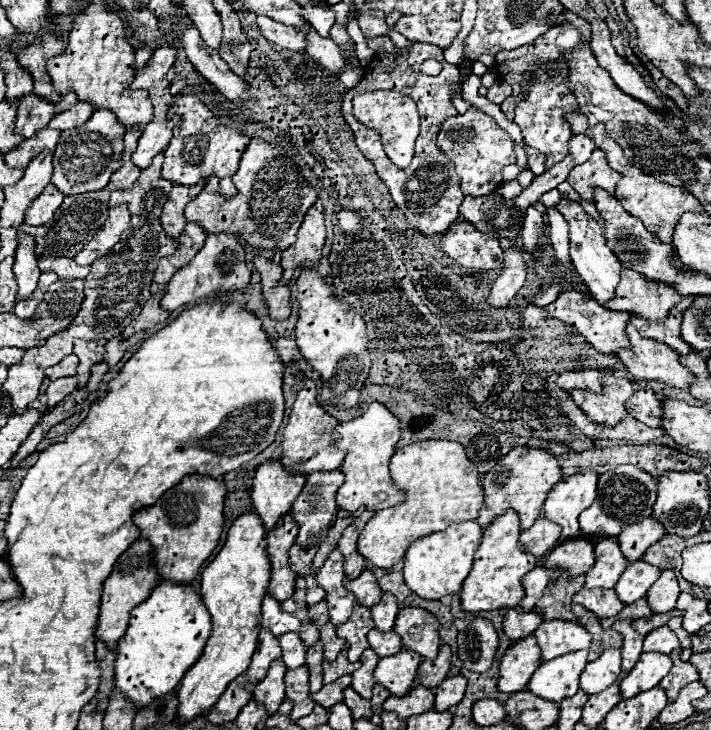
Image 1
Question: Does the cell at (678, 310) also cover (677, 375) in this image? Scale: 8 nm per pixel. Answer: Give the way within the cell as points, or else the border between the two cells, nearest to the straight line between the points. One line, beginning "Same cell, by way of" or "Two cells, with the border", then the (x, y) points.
Two cells, with the border (629, 323), (632, 323), (644, 338), (663, 342), (665, 345), (676, 350), (679, 356)

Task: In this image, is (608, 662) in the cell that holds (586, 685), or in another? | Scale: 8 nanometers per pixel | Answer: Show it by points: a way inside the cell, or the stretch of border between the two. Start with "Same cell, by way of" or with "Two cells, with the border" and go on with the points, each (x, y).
Same cell, by way of (599, 675)

